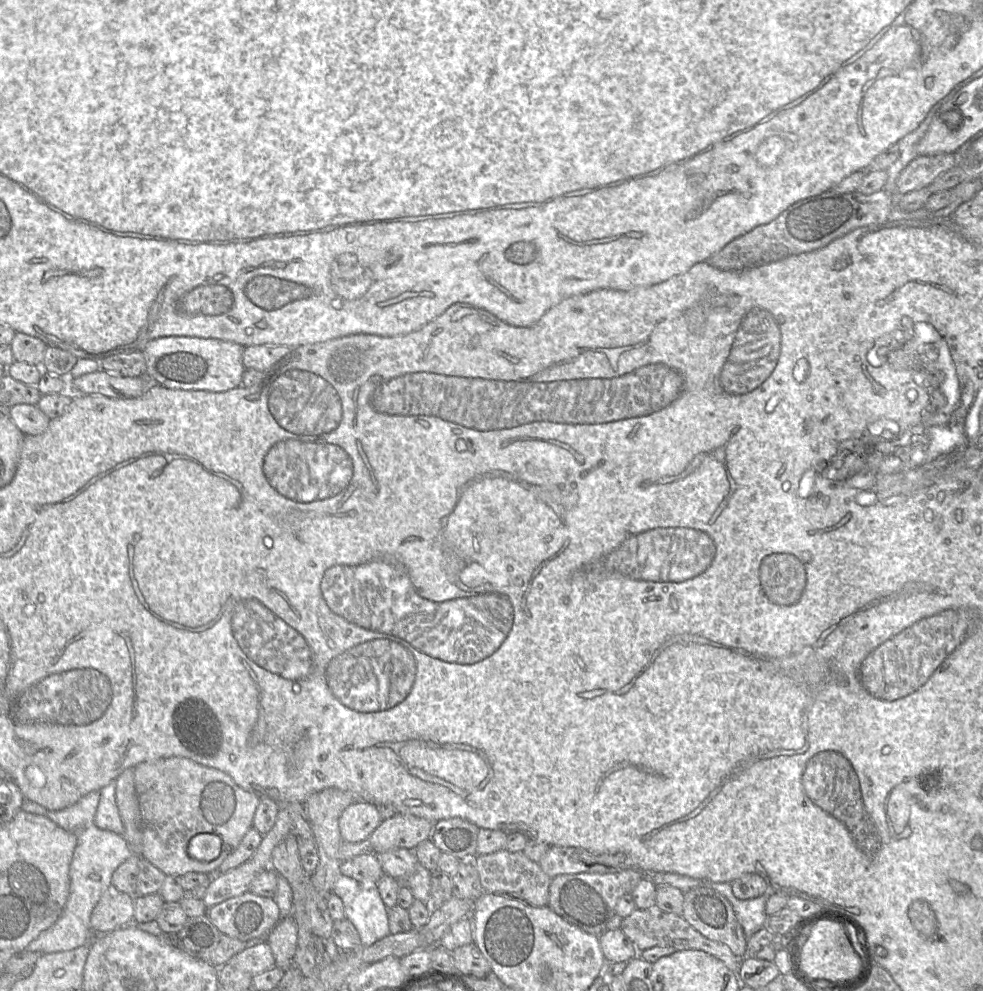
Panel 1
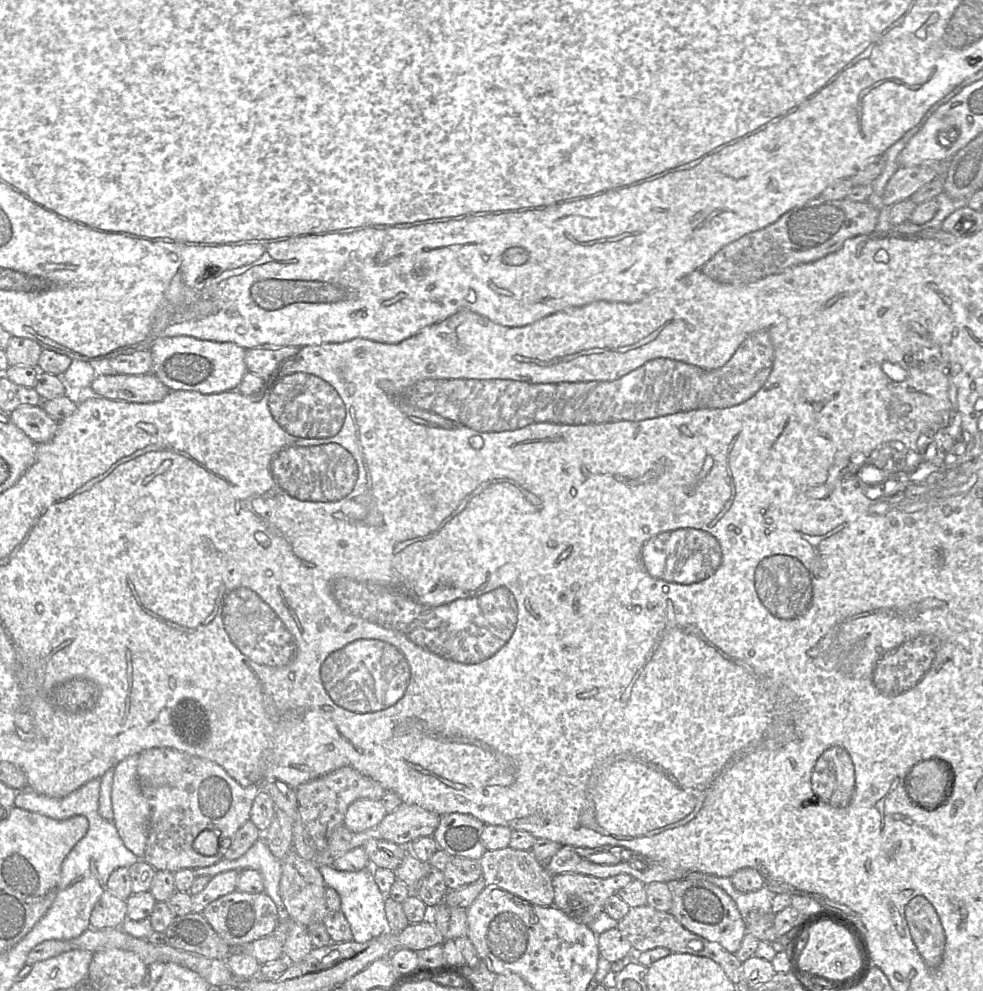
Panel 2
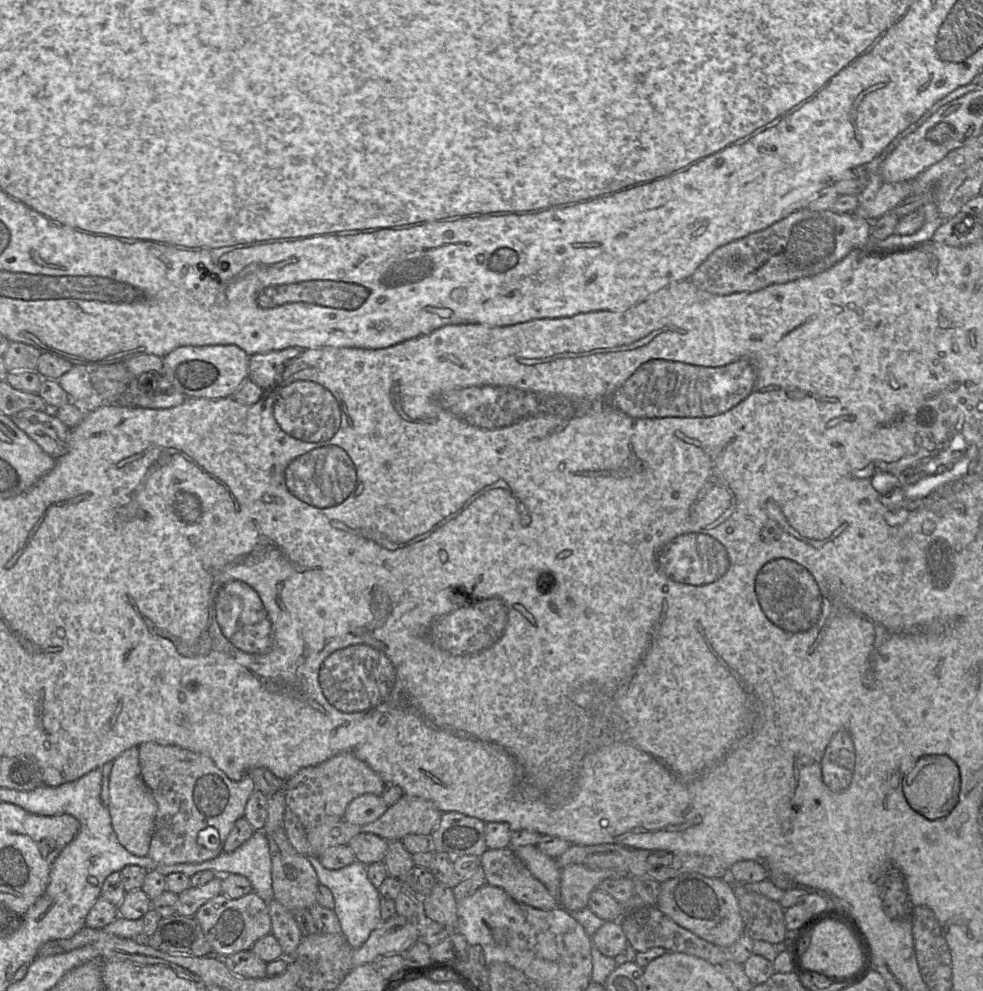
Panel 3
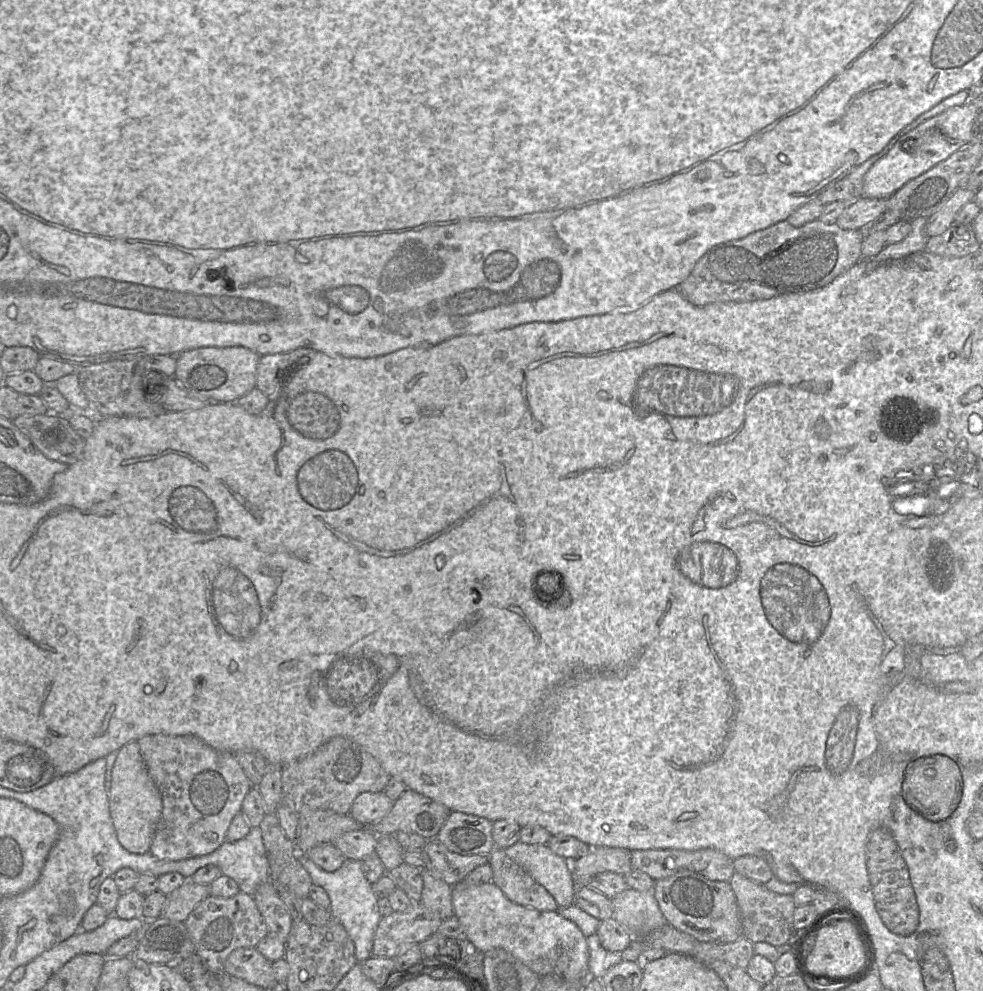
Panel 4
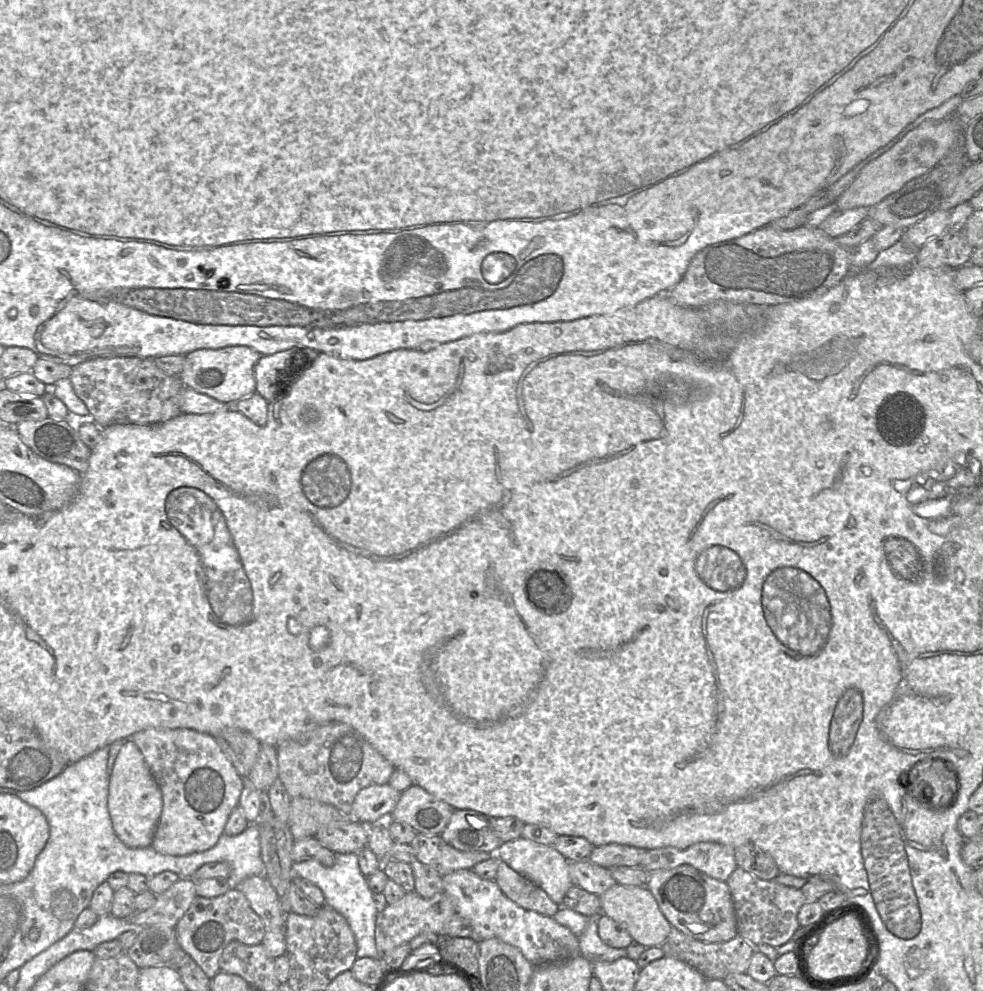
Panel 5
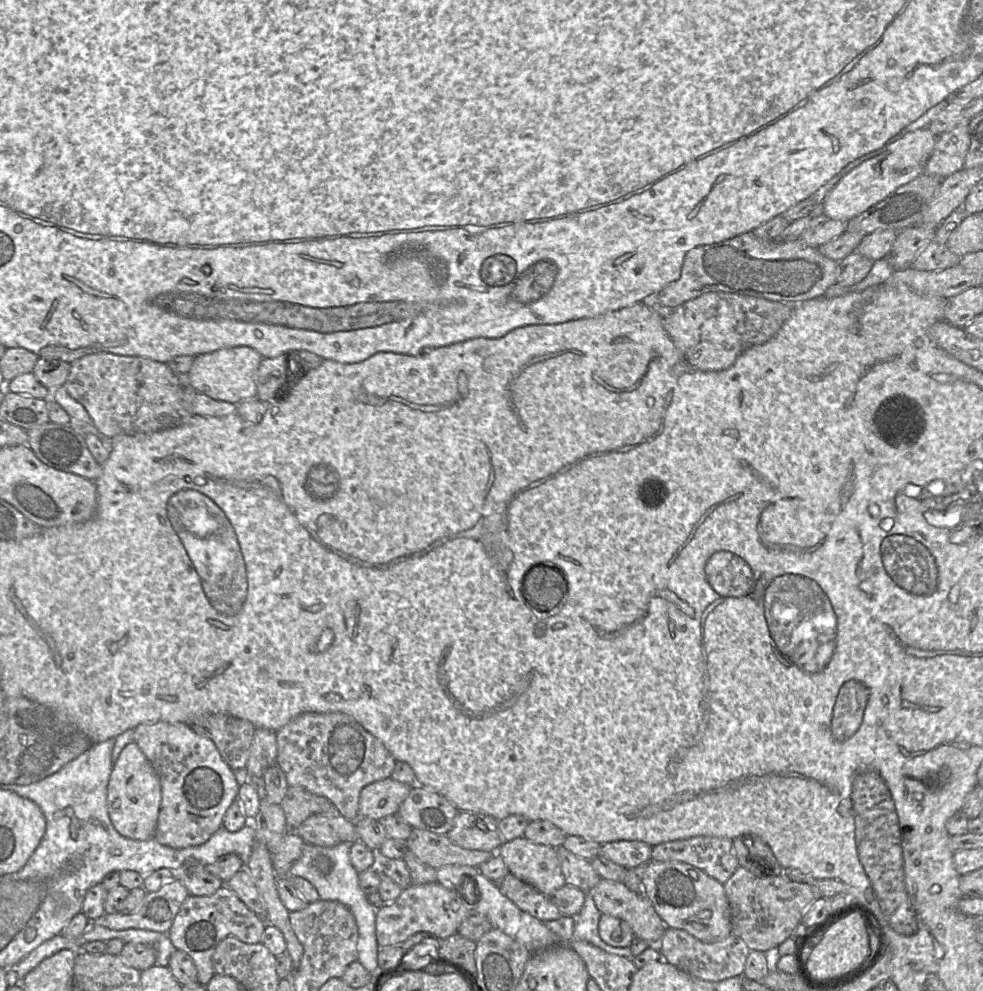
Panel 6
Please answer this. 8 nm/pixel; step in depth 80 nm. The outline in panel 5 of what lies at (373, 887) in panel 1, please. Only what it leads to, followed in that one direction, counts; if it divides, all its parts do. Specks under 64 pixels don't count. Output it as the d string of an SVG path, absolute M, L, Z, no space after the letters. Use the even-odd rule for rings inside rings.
M335 853L335 862L330 867L316 860L293 863L292 871L293 875L309 880L318 886L325 897L325 904L345 917L354 934L357 958L381 958L375 944L378 911L366 877L360 871L356 853Z

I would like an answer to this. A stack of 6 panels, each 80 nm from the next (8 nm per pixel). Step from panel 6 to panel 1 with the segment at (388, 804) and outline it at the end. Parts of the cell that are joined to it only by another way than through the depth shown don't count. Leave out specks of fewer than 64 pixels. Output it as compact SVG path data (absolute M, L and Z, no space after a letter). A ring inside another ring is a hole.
M357 801L346 807L339 817L341 838L350 843L363 841L381 822L382 818L375 804Z

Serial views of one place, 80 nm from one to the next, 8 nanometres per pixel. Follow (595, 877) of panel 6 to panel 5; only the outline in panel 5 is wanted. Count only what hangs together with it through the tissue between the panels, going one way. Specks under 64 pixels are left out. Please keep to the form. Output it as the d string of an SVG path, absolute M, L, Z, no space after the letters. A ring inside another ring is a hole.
M588 859L570 861L569 875L574 886L598 896L616 884L610 870L596 865Z

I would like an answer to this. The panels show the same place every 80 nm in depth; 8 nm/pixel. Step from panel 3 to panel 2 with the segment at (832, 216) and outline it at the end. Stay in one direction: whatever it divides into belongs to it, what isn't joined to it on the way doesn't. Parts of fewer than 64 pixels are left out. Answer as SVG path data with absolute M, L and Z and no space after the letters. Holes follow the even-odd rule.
M818 196L786 212L769 226L724 246L700 270L722 284L750 284L838 251L847 239L872 233L876 229L878 217L879 207L869 201L826 200Z

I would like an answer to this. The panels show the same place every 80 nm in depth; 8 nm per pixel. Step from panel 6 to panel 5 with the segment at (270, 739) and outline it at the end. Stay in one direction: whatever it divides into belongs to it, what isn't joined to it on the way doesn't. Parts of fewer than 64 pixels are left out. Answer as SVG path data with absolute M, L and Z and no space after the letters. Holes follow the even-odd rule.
M261 744L257 759L247 777L247 783L258 791L265 792L278 775L277 746Z

